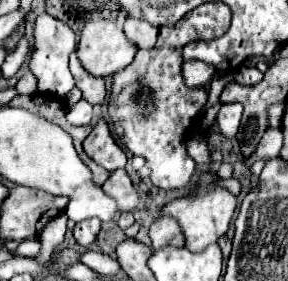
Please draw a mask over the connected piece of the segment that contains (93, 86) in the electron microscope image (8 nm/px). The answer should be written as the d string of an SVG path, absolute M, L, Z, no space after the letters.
M75 52L71 54L71 74L75 76L75 82L77 82L77 88L83 92L83 98L91 104L101 104L105 100L105 82L103 78L97 78L93 74L89 74L79 58L75 56Z

